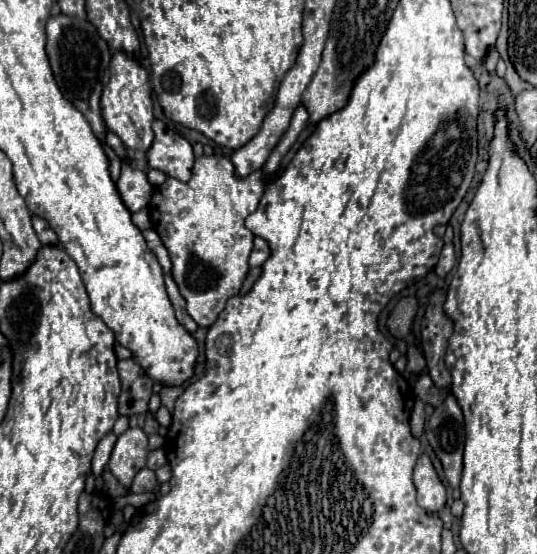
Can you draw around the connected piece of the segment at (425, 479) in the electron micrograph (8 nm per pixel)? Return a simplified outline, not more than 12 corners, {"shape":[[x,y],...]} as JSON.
{"shape":[[427,454],[417,460],[413,482],[423,510],[445,508],[441,484]]}

